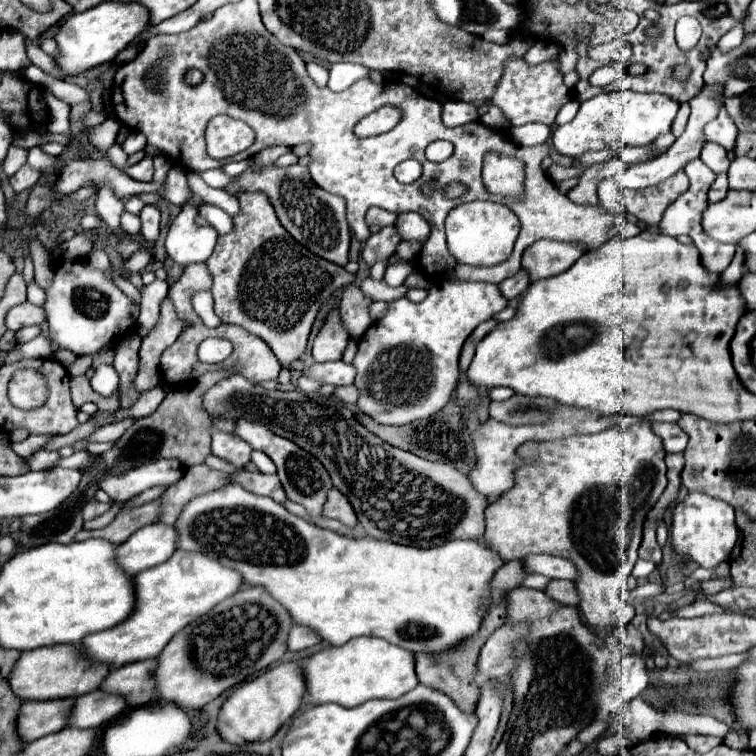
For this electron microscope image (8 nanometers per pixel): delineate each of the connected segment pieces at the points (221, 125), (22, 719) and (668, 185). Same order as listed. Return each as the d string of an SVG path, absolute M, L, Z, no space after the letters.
M216 116L206 126L206 150L212 158L230 158L254 142L254 130L228 116Z
M46 700L46 702L22 702L16 720L16 730L22 742L58 732L66 726L66 716L74 700Z
M678 170L678 174L672 180L668 178L668 182L660 182L654 188L646 188L642 196L624 196L626 210L640 222L654 226L660 222L664 210L688 188L688 177L684 170Z

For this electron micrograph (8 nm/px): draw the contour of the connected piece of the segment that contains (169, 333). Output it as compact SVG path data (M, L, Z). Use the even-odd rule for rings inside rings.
M166 298L162 304L162 316L158 326L142 340L140 346L140 366L134 378L134 386L138 392L146 392L160 382L160 356L170 344L174 344L182 328L184 322L178 320L172 302Z

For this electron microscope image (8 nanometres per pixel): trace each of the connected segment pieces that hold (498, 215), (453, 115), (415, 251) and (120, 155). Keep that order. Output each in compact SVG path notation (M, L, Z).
M476 200L472 204L460 204L448 214L446 244L450 254L458 262L472 264L472 266L494 266L504 262L512 254L518 230L520 230L520 222L508 206Z
M447 100L442 104L442 121L446 127L453 128L478 119L476 108L460 100Z
M402 242L396 250L396 256L404 258L404 260L414 260L414 256L418 256L422 250L420 242Z
M114 144L109 150L108 155L110 159L113 161L117 168L124 168L127 164L128 156L123 151L122 147L118 144Z

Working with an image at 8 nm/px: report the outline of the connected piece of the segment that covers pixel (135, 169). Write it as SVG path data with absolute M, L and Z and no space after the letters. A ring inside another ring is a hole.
M146 156L144 160L140 160L138 164L134 166L126 166L124 172L134 178L134 180L140 180L140 182L150 182L152 180L152 174L154 174L154 168L152 168L152 158Z

